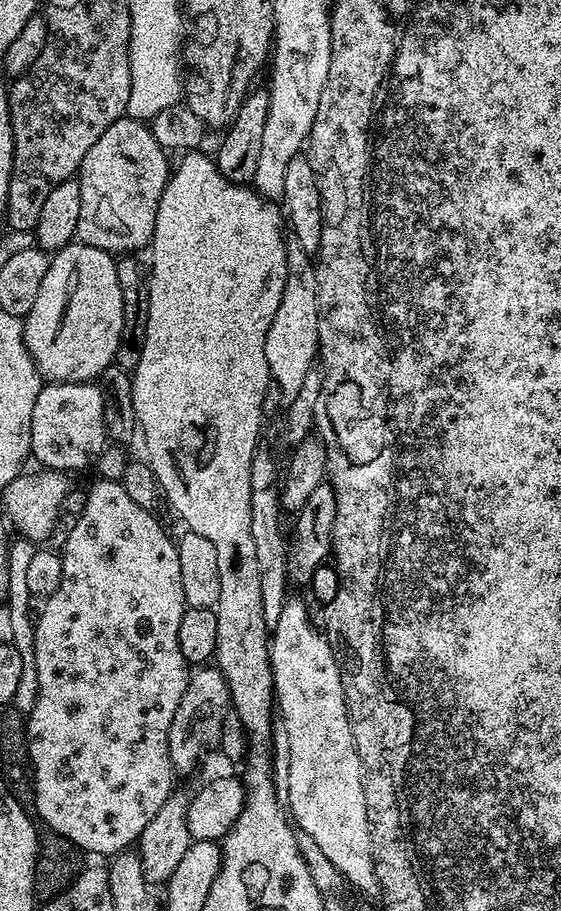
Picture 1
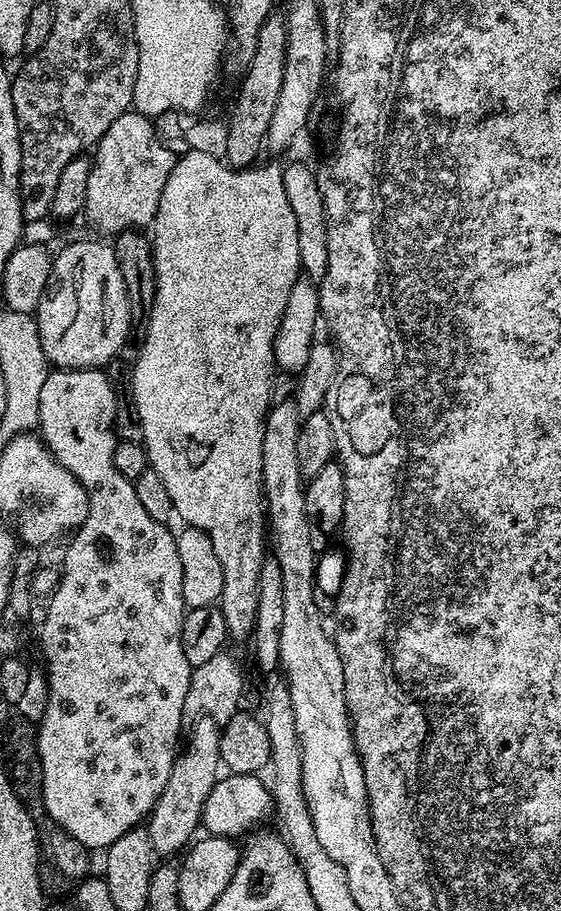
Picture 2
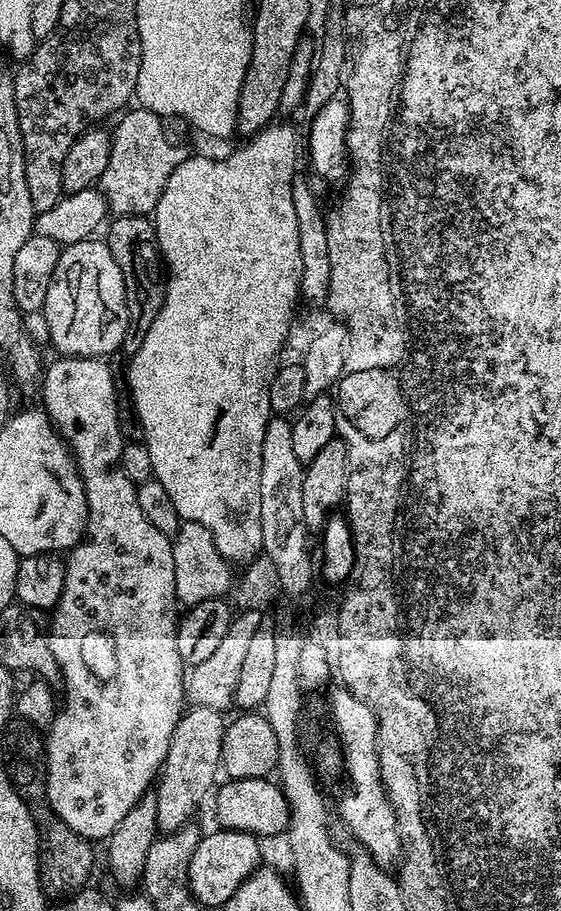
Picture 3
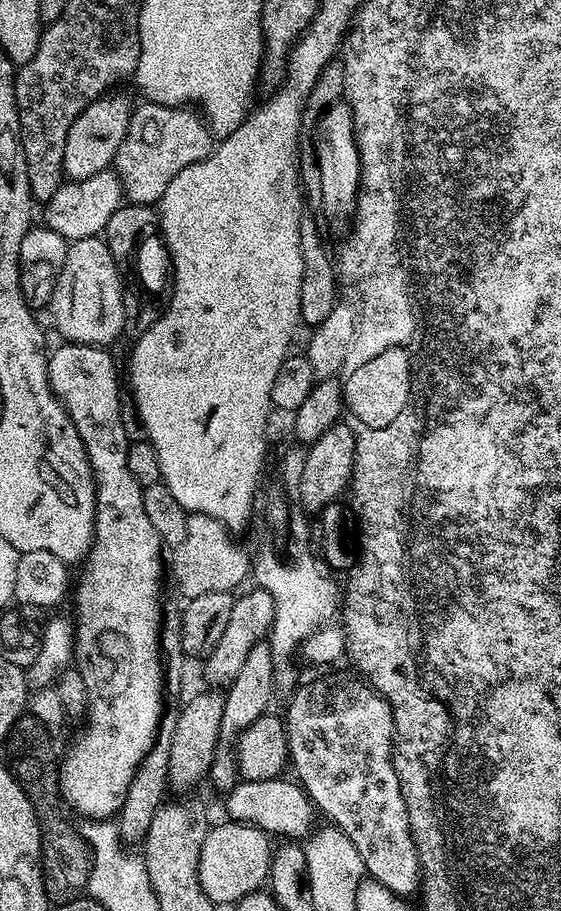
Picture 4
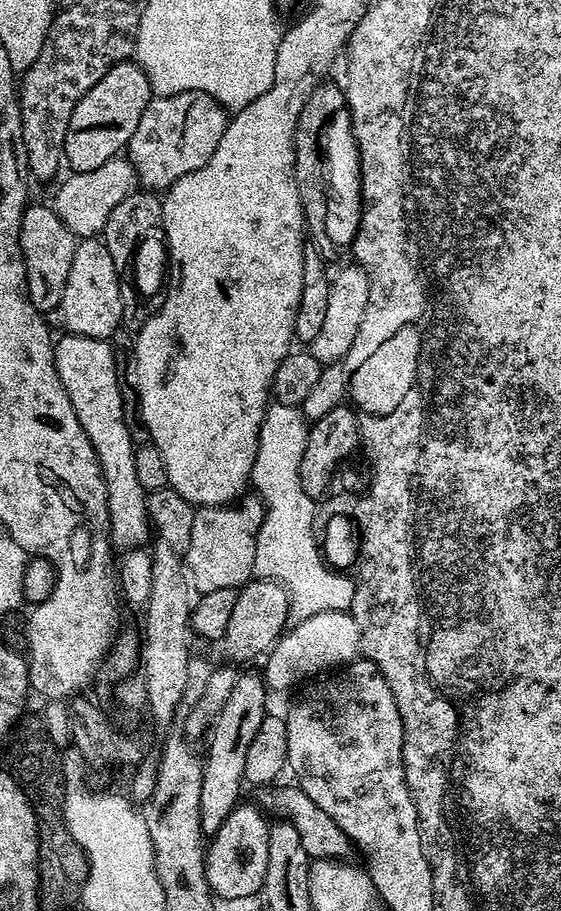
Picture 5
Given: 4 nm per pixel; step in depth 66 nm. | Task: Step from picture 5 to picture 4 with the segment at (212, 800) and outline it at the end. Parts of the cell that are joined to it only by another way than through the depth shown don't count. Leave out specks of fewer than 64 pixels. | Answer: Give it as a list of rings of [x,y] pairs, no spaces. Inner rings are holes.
[[[266,642],[258,643],[246,657],[246,663],[238,670],[238,674],[227,685],[224,692],[224,709],[222,710],[222,730],[218,730],[218,746],[214,754],[214,762],[210,766],[207,779],[221,794],[231,792],[241,779],[237,760],[237,744],[243,732],[250,727],[259,716],[267,713],[272,700],[272,692],[277,691],[274,658],[270,646]]]

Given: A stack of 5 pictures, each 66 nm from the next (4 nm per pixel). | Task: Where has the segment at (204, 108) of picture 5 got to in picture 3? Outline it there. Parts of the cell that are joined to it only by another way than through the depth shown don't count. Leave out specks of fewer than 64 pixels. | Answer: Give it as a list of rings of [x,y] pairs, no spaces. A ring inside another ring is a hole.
[[[133,107],[120,117],[116,129],[111,129],[110,162],[100,175],[98,188],[103,193],[107,211],[116,216],[148,216],[155,213],[158,198],[170,182],[170,174],[186,159],[186,151],[175,144],[164,129],[165,121],[149,108]]]

